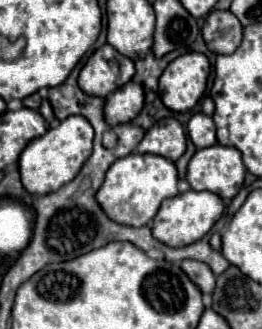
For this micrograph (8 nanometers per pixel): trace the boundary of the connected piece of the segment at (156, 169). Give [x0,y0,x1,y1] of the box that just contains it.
[96,154,178,226]

